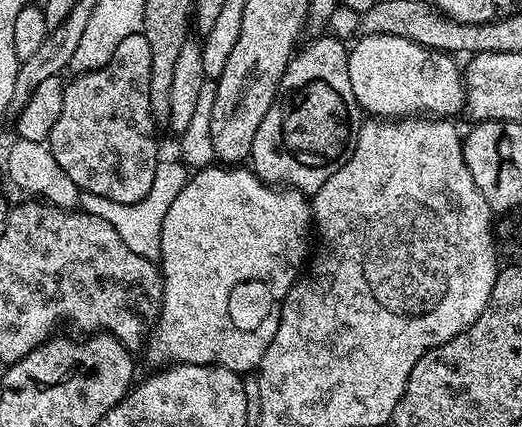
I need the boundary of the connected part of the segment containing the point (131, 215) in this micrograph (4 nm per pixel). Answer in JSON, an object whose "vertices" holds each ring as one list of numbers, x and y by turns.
{"vertices":[[176,158,175,160,161,159,156,163,154,184,142,200,135,201,134,204,120,204,118,201,108,200,106,197,82,192,78,206,83,213,106,220,132,252,144,259,157,261,161,252,162,223,166,218,166,211,170,205,174,204,175,197,185,187,189,177,189,167,183,161]]}

